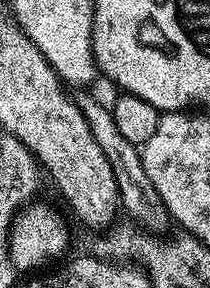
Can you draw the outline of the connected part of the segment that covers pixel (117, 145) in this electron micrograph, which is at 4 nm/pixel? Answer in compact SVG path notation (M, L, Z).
M89 91L78 93L81 94L76 94L75 100L91 127L91 135L95 135L95 143L99 143L103 155L107 155L107 163L111 163L111 171L115 171L119 205L123 213L129 216L126 218L150 233L164 234L168 230L165 228L171 225L171 218L163 199L159 199L159 191L155 191L155 183L151 183L143 171L140 148L126 139L119 132L119 127L115 127L113 110L108 104L100 105Z

